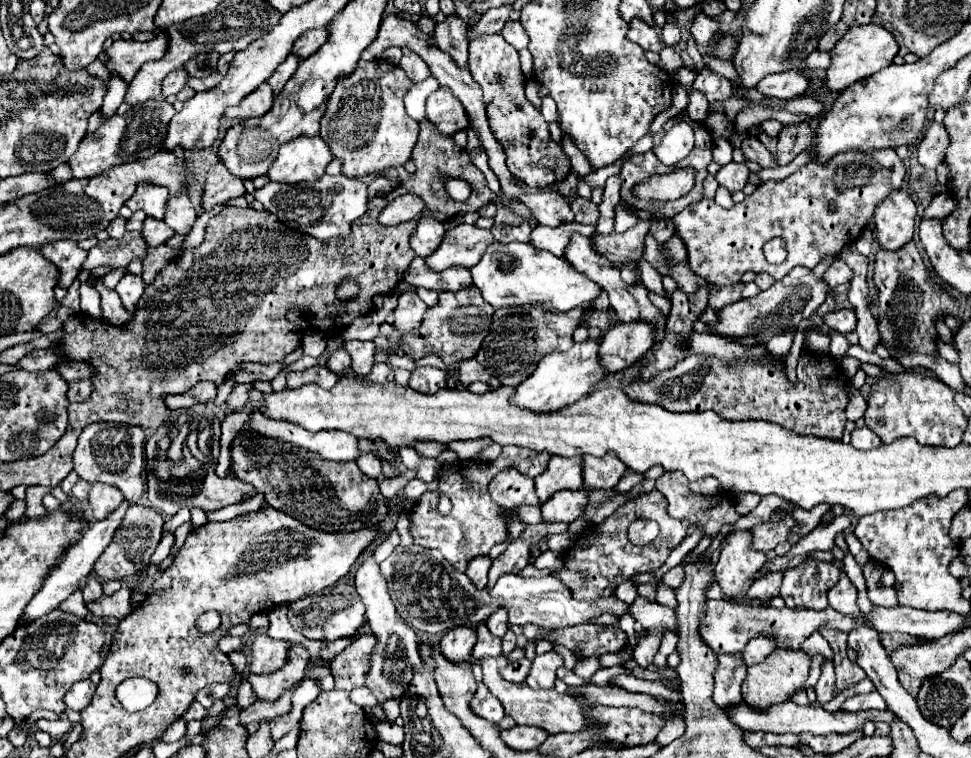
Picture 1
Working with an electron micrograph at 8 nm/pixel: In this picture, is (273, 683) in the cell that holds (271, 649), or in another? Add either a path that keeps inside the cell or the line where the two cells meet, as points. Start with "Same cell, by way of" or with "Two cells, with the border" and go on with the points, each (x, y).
Two cells, with the border (248, 673), (268, 675), (272, 674), (272, 672), (280, 671), (280, 668), (283, 668), (288, 663), (293, 643)

